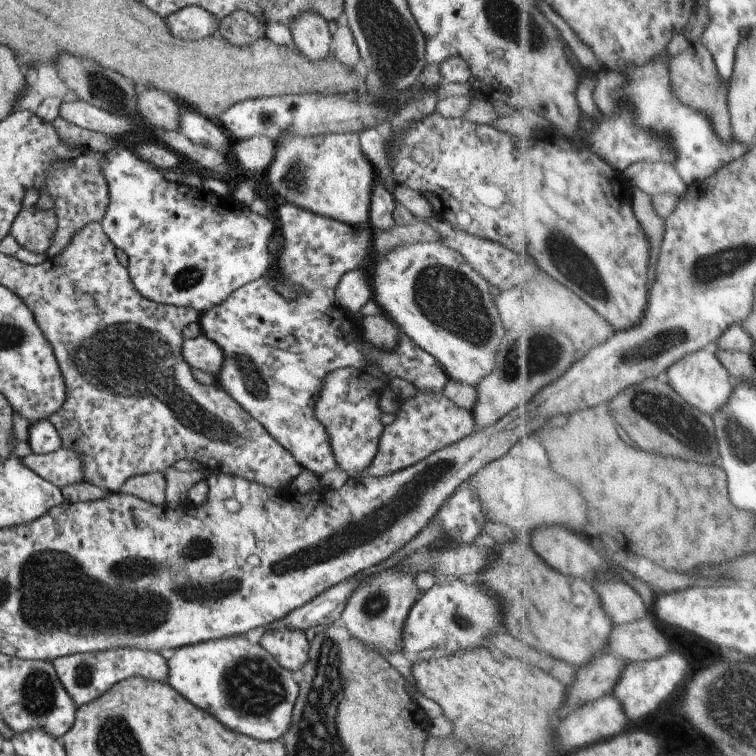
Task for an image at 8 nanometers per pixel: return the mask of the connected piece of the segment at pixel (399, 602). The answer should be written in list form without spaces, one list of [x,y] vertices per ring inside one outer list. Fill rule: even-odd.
[[[386,568],[374,578],[362,582],[348,598],[346,608],[341,615],[341,625],[350,632],[352,638],[364,644],[364,648],[368,648],[369,651],[404,652],[402,648],[404,624],[406,624],[410,610],[417,602],[418,590],[414,578],[412,574]]]

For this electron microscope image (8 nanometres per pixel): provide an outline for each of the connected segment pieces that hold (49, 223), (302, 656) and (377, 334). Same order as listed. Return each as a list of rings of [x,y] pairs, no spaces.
[[[33,205],[20,208],[9,234],[34,258],[42,258],[52,243],[56,228],[54,209],[36,208]]]
[[[266,630],[262,634],[260,646],[296,678],[300,676],[300,668],[304,668],[308,662],[309,641],[302,630]]]
[[[382,310],[376,316],[362,319],[360,328],[364,338],[378,350],[394,350],[401,333]]]

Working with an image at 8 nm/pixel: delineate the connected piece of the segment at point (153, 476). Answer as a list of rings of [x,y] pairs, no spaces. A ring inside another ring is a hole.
[[[159,471],[130,478],[125,484],[122,484],[118,492],[136,496],[156,506],[162,506],[165,505],[166,486],[165,472]]]

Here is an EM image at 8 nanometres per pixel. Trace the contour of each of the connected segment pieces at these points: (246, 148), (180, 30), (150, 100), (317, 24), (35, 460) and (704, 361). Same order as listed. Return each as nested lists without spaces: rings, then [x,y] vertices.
[[[254,136],[235,142],[231,148],[244,170],[266,172],[274,158],[275,141],[266,136]]]
[[[188,6],[164,17],[168,30],[181,40],[201,40],[215,35],[220,22],[208,10],[200,6]]]
[[[144,88],[144,94],[138,96],[138,108],[142,116],[151,124],[166,131],[178,131],[180,106],[164,92]]]
[[[304,12],[296,20],[292,20],[290,28],[292,28],[290,30],[293,39],[292,43],[308,60],[312,62],[326,60],[333,53],[332,47],[330,47],[333,28],[329,22],[321,18],[320,14],[316,14],[316,12]]]
[[[61,448],[50,454],[31,453],[23,458],[23,462],[40,478],[60,489],[84,482],[82,462],[76,450]]]
[[[714,348],[688,355],[686,359],[680,360],[674,368],[670,368],[668,374],[671,386],[675,390],[695,408],[709,415],[716,416],[716,413],[722,412],[734,398],[736,381],[730,374],[730,370],[724,366],[724,362],[716,355]]]

